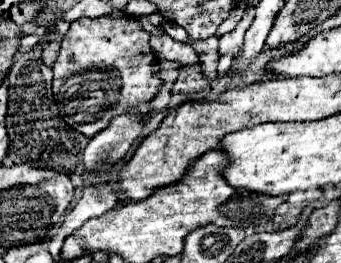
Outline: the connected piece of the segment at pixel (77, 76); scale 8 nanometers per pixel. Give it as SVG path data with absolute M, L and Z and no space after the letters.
M99 16L99 18L79 18L71 22L69 32L61 40L61 52L57 62L53 64L53 96L59 106L61 118L73 126L77 132L85 136L95 136L103 128L109 126L109 122L123 114L125 110L133 106L147 104L157 90L163 86L163 80L155 76L153 72L155 52L149 48L149 32L143 30L141 22L133 16Z

